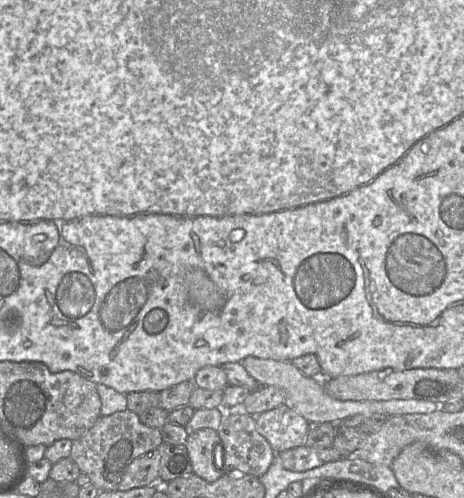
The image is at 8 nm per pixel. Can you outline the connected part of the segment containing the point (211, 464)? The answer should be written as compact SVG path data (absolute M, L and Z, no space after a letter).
M204 428L189 434L185 448L192 463L193 473L207 482L215 482L225 475L220 462L222 447L218 431L214 429Z

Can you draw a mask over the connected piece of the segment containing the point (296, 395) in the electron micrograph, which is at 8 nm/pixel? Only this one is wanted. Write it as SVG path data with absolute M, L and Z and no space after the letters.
M248 356L240 361L247 372L261 386L275 386L284 392L285 402L288 407L304 417L309 423L330 422L338 423L341 420L363 414L365 420L374 413L387 416L405 414L428 414L436 411L440 404L418 399L393 399L382 401L348 401L338 400L331 397L324 388L324 378L309 377L297 369L292 361L278 361L273 359L262 359Z

